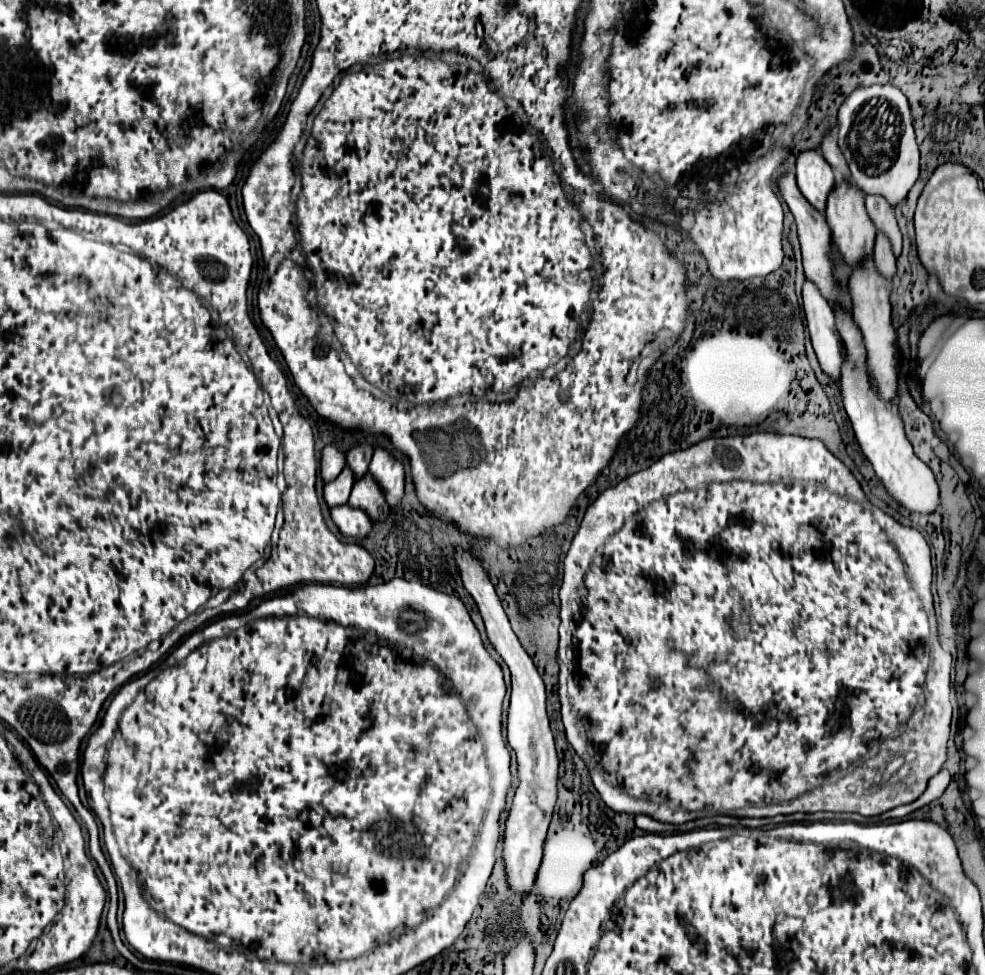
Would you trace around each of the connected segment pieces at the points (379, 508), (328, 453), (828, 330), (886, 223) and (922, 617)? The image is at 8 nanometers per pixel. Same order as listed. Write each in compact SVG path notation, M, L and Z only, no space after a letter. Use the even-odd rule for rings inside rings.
M366 474L362 480L354 484L348 504L352 508L364 510L372 522L384 522L390 514L390 508L382 496L382 490L370 474Z
M332 444L324 446L322 456L320 456L320 476L322 476L322 480L332 482L342 472L344 466L346 466L344 454Z
M808 278L804 280L802 286L802 304L812 348L822 364L822 370L838 382L840 368L844 362L844 348L840 344L840 334L836 332L834 326L834 312L828 300L816 288L816 284L810 282Z
M876 194L866 196L866 208L868 208L872 222L876 224L876 230L888 234L888 238L892 240L892 248L894 248L896 256L900 256L902 234L900 234L900 228L896 224L896 218L894 218L894 208L886 202L884 196L876 196Z
M756 432L756 434L750 434L750 436L732 436L732 438L708 438L708 440L702 440L702 442L698 442L698 444L694 444L694 446L690 446L690 448L686 448L686 450L676 450L676 452L670 452L670 454L666 454L666 456L662 456L662 458L660 458L660 460L658 460L658 462L656 462L656 464L652 464L652 466L650 466L650 468L646 468L646 470L640 470L640 472L636 472L636 474L632 474L632 476L628 476L628 478L624 478L624 480L622 480L622 482L618 482L618 484L616 484L616 486L614 486L614 488L606 488L606 490L604 490L604 492L602 492L602 494L600 494L600 496L598 496L598 498L596 498L596 500L594 500L594 502L592 502L592 504L590 504L590 506L588 506L588 510L586 510L586 514L584 514L584 520L582 520L582 524L580 524L580 530L578 530L578 532L576 532L576 536L574 536L574 540L572 540L572 546L570 546L570 550L568 550L568 554L566 554L566 558L564 558L564 582L562 582L562 586L560 586L560 622L562 622L562 624L560 624L560 652L558 652L558 664L560 664L560 678L558 678L558 698L560 698L560 706L562 706L562 708L560 708L560 712L562 712L562 722L564 722L564 728L566 728L566 736L568 736L568 742L570 742L570 744L572 744L572 748L574 748L574 750L576 750L576 754L578 754L578 756L580 756L580 758L582 758L582 760L584 760L584 764L586 764L586 766L588 766L588 772L590 772L590 778L592 778L592 782L594 782L594 786L596 786L596 790L598 790L598 794L600 794L600 798L602 798L602 800L604 800L604 804L606 804L606 806L608 806L608 808L612 808L612 810L614 810L614 812L626 812L626 814L634 814L634 816L636 816L636 814L646 814L646 816L650 816L650 818L654 818L654 820L658 820L658 822L668 822L668 824L684 824L684 822L688 822L688 820L696 820L696 818L706 818L706 816L716 816L716 815L726 815L726 814L727 814L727 815L728 815L728 816L734 816L734 817L738 817L738 818L764 818L764 816L778 816L778 814L794 814L794 812L818 812L818 810L828 810L828 812L858 812L858 814L862 814L862 816L878 816L878 814L882 814L882 812L888 812L888 810L892 810L892 808L896 808L896 806L902 806L902 804L910 804L910 802L914 802L914 800L916 800L916 798L918 798L918 796L920 796L920 794L922 794L922 792L924 792L924 790L926 790L926 784L928 784L928 780L930 780L930 778L932 778L932 776L934 776L934 774L936 774L936 772L938 772L938 770L940 770L940 768L942 768L942 766L943 766L943 764L944 764L944 763L945 763L945 762L946 762L946 759L947 759L947 742L948 742L948 734L950 734L950 718L952 718L952 706L950 706L950 668L952 668L952 658L950 658L950 654L948 654L948 652L944 652L944 650L942 650L942 648L940 648L940 641L939 641L939 638L938 638L938 622L937 622L937 619L936 619L936 614L935 614L935 609L934 609L934 602L933 602L933 595L932 595L932 592L931 592L931 583L932 583L932 578L933 578L933 567L932 567L932 564L931 564L931 549L930 549L930 546L929 546L929 545L928 545L928 543L927 543L927 542L926 542L926 540L924 540L924 536L922 536L922 534L920 534L920 532L919 532L919 531L917 531L917 530L916 530L916 529L914 529L914 528L912 528L912 527L907 527L907 526L903 526L903 525L902 525L902 524L900 524L900 523L899 523L899 522L897 522L897 521L896 521L896 520L894 520L894 518L892 518L892 516L888 516L888 514L884 514L884 512L882 512L882 510L880 510L880 508L874 508L874 506L872 506L872 504L870 504L870 500L868 500L868 498L866 498L866 494L864 494L864 490L862 490L862 486L860 486L860 484L858 484L858 480L856 480L856 478L854 478L854 474L852 474L852 472L850 472L850 470L848 470L848 468L846 468L846 466L844 466L844 464L842 464L842 460L838 460L838 458L836 458L836 456L834 456L834 454L832 454L832 452L830 452L830 450L828 450L828 448L826 448L826 446L824 446L824 442L820 442L820 440L816 440L816 438L802 438L802 436L792 436L792 434L772 434L772 432ZM908 574L920 574L920 578L919 578L919 582L912 582L912 576L908 576ZM834 772L835 772L835 780L837 780L837 781L838 781L838 780L839 780L839 779L840 779L840 778L841 778L841 777L843 777L843 778L845 778L845 779L846 779L846 780L844 780L844 779L843 779L843 782L840 782L840 788L838 788L838 782L830 782L830 784L824 784L824 778L826 778L826 776L830 776L830 774L834 774ZM888 783L889 783L889 784L890 784L890 785L891 785L891 792L886 792L886 786L879 786L879 785L881 785L881 784L888 784ZM873 786L878 786L878 788L876 788L876 790L874 790L874 792L872 792L872 794L870 794L870 796L868 796L868 788L870 788L870 787L873 787ZM836 788L838 788L838 790L840 790L840 792L838 792L838 796L836 796L836 798L834 798L834 794L832 794L832 792L834 792L834 790L836 790Z

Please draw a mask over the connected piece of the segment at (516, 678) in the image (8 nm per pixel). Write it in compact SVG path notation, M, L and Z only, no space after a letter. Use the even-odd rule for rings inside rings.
M456 552L456 564L462 572L464 588L472 594L478 604L478 610L484 618L488 640L508 664L512 674L512 700L508 710L508 744L514 748L518 758L518 788L512 800L512 808L506 820L504 834L504 864L506 878L512 890L520 896L526 896L534 884L540 860L542 860L542 844L546 840L546 830L552 818L552 810L556 804L556 784L558 784L558 756L554 748L554 736L550 730L550 722L546 716L546 692L544 682L532 664L532 658L526 654L516 634L510 628L510 622L502 610L502 604L494 592L494 586L488 580L480 562L468 552Z

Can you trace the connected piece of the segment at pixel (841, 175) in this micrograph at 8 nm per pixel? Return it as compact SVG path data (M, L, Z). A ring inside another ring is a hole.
M832 132L822 138L820 150L822 150L826 162L832 166L836 180L844 180L844 178L850 180L850 176L848 176L848 164L846 164L846 160L844 160L844 156L842 156L838 144L836 144L836 136L834 136Z

